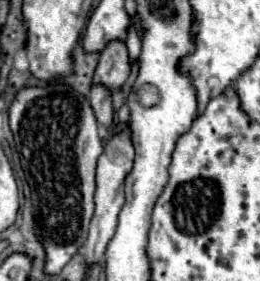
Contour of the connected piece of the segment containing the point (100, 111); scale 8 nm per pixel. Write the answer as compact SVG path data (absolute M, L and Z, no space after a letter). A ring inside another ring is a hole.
M94 85L90 93L90 105L94 109L94 115L98 123L106 129L112 127L114 123L114 109L112 109L112 93L104 89L102 85Z

